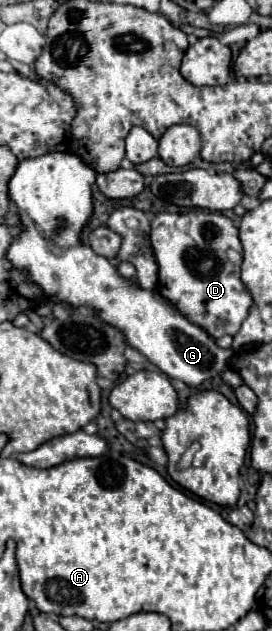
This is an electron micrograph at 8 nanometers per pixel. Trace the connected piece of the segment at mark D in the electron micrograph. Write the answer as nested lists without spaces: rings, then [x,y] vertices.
[[[213,211],[159,213],[151,221],[149,241],[159,267],[155,291],[169,299],[191,323],[211,333],[211,337],[235,335],[253,305],[253,297],[239,279],[241,267],[227,259],[227,249],[241,251],[235,223]]]

